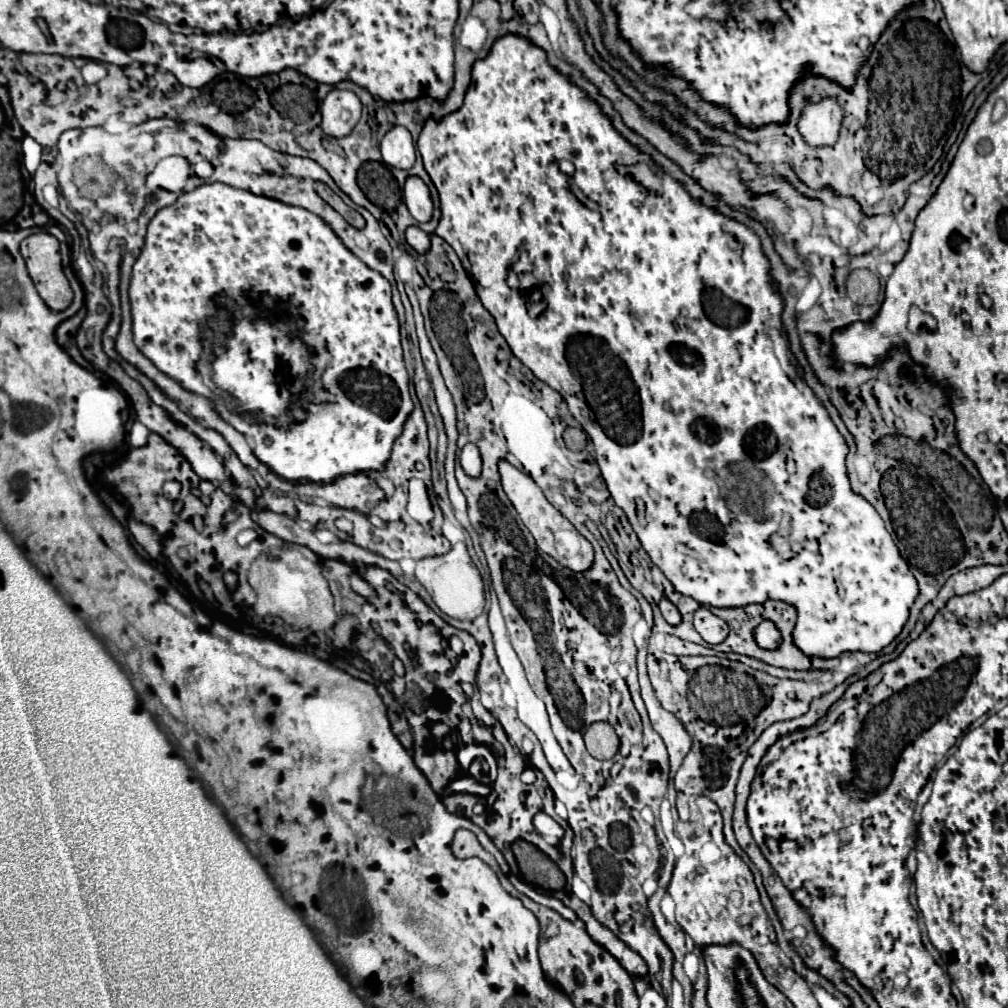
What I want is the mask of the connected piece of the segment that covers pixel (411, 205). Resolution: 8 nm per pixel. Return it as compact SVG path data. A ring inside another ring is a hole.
M410 176L406 180L402 192L404 192L404 202L406 202L410 214L418 222L428 222L432 218L432 210L434 210L428 186L418 176Z

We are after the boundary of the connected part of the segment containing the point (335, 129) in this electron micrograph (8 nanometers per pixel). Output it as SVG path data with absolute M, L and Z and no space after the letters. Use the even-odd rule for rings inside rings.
M330 90L320 106L322 130L330 138L344 138L360 120L362 104L350 90Z

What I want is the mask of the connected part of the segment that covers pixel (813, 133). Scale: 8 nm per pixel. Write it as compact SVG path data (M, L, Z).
M826 98L820 104L808 104L798 122L804 140L810 146L830 146L838 138L842 108L836 100Z

